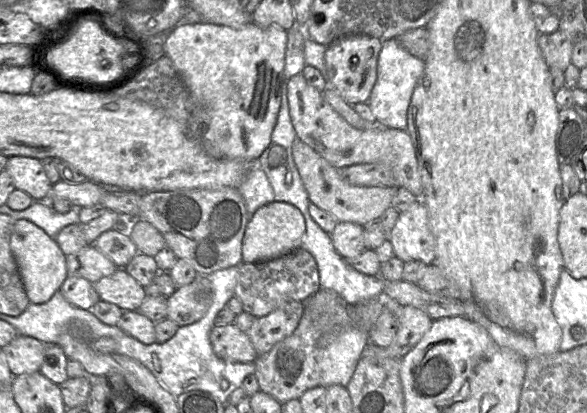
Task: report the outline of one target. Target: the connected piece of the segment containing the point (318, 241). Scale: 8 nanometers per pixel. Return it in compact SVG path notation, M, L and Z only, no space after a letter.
M305 191L304 212L297 204L297 207L302 213L306 230L302 237L300 248L308 251L315 259L318 271L320 289L330 290L335 292L341 299L350 306L377 299L383 292L383 281L380 276L368 276L355 270L348 262L346 262L335 250L332 238L313 220L309 213L309 198Z

